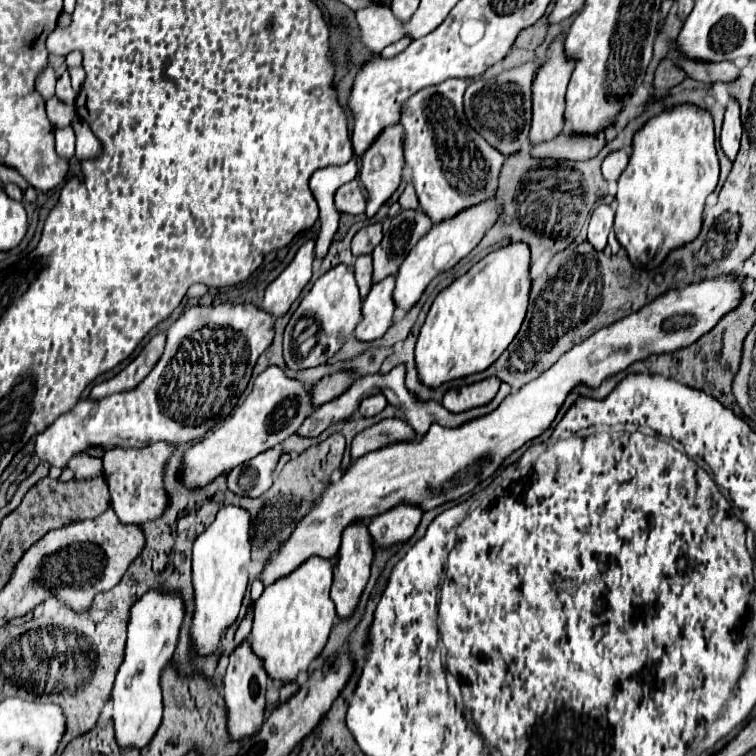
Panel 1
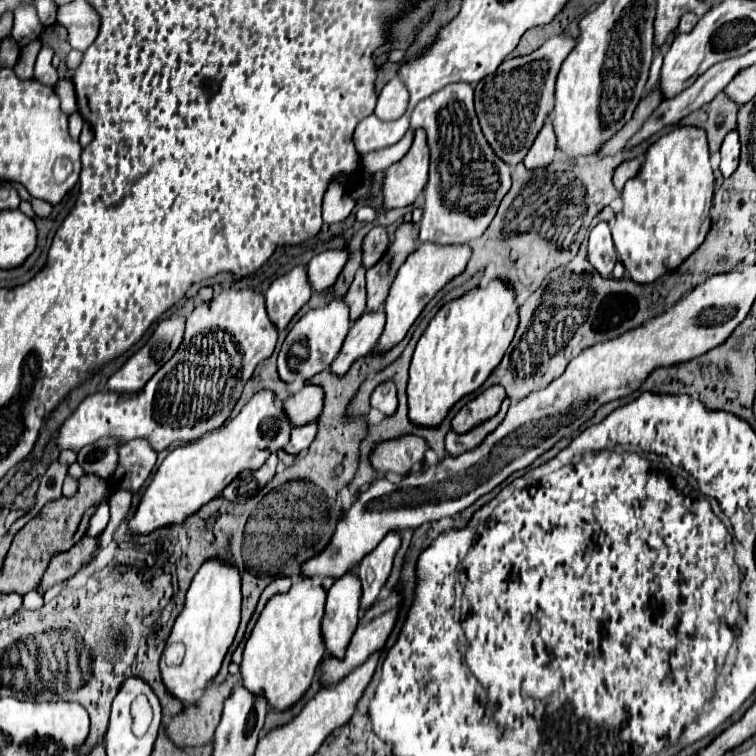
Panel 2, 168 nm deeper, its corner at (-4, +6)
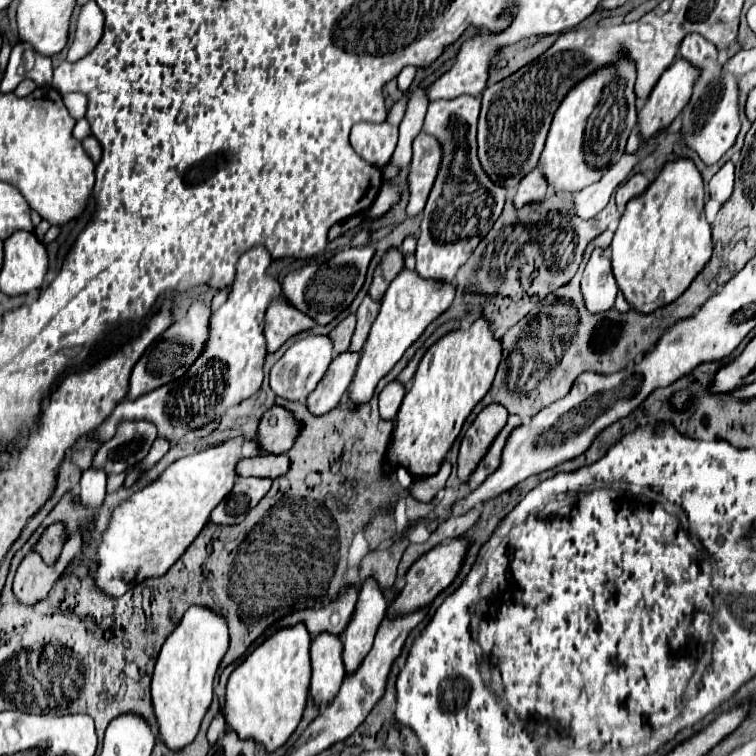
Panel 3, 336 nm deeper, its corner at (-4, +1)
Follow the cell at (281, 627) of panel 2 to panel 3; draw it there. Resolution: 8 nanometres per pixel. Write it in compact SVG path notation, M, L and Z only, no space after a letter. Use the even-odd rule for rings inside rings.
M305 623L281 627L257 645L229 677L227 701L223 707L227 729L237 731L243 739L253 737L257 743L265 745L267 751L281 747L297 729L307 705L311 683L309 647L311 635Z

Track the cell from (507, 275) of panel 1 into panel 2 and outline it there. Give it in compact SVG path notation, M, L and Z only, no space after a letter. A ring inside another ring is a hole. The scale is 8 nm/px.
M491 280L487 288L471 290L463 298L445 304L419 338L411 360L407 384L411 424L437 428L463 396L475 392L489 378L511 344L517 324L513 290L501 280Z

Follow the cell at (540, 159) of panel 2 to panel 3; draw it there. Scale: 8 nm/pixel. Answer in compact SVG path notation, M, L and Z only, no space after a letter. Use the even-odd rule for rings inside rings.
M541 165L535 167L535 171L527 173L519 185L517 185L517 191L515 191L515 207L521 207L523 203L529 203L529 201L539 201L545 197L545 191L547 191L547 179L541 171Z

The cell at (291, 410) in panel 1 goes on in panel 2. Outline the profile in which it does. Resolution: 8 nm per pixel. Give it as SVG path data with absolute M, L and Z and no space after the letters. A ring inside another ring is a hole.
M271 390L255 394L239 416L227 420L223 428L207 432L195 442L175 448L151 478L135 516L129 520L129 536L147 536L159 528L183 524L189 516L197 514L201 506L217 498L223 488L237 478L243 470L257 470L269 454L283 448L289 440L291 426L283 412L281 402Z

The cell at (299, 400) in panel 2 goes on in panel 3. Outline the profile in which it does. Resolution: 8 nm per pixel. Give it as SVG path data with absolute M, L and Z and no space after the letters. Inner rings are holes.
M279 405L271 407L271 411L263 415L257 431L261 449L267 453L287 453L299 437L299 427L301 423L289 409Z

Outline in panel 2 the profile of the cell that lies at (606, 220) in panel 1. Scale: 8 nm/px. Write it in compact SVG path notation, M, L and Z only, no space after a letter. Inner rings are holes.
M599 222L591 230L587 258L589 258L591 266L595 268L595 272L601 274L601 278L611 278L613 266L617 262L617 252L613 248L611 230L609 230L609 224L607 222Z

